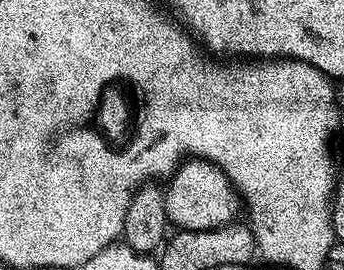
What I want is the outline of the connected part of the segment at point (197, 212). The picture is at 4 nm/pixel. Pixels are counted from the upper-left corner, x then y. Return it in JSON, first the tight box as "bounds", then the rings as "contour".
{"bounds":[163,160,241,230],"contour":[[[202,160],[186,161],[183,165],[180,165],[174,174],[170,175],[167,184],[168,186],[165,186],[165,193],[163,195],[167,220],[172,227],[179,230],[212,230],[217,226],[228,225],[234,219],[231,217],[234,216],[235,209],[240,209],[241,206],[241,200],[236,194],[234,187],[226,176],[210,162]]]}

